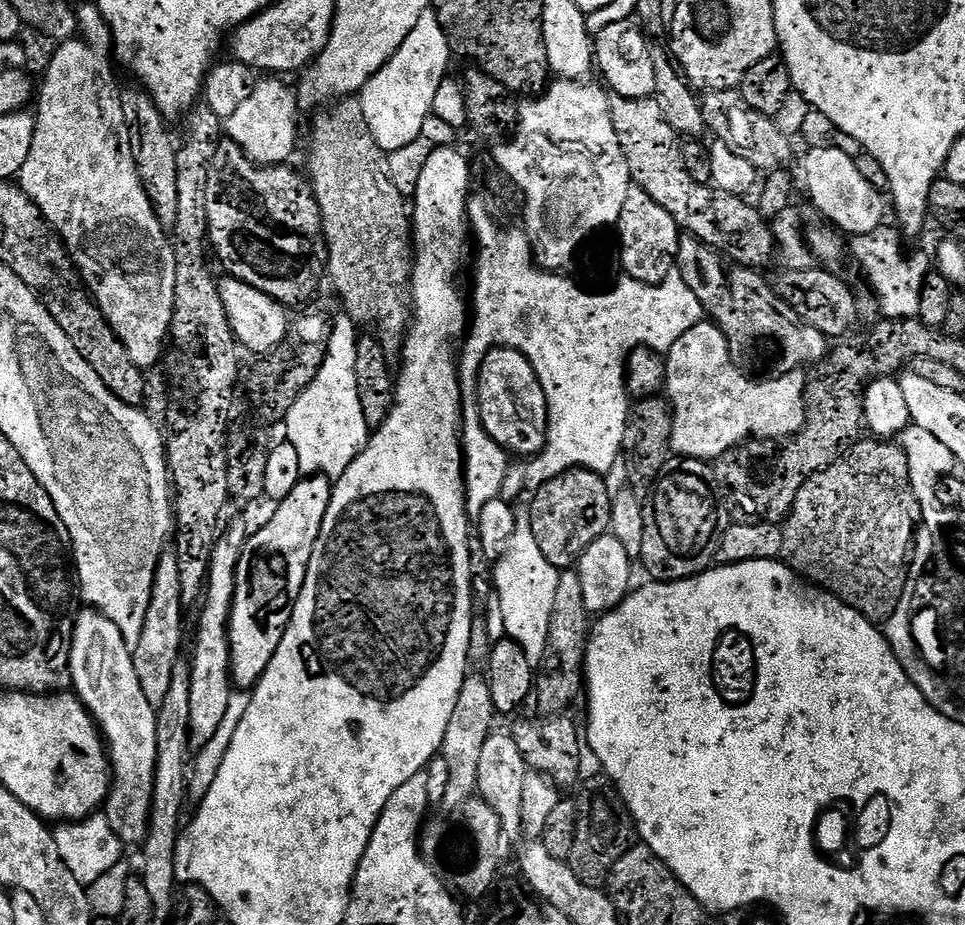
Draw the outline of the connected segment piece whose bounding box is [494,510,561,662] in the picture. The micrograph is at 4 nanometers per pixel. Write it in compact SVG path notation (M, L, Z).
M527 511L516 512L516 532L503 556L495 561L494 568L494 595L501 600L506 637L526 650L526 658L539 662L544 657L546 638L550 634L550 613L554 611L554 594L558 590L561 569L550 566L546 554L538 550L532 533L532 518Z

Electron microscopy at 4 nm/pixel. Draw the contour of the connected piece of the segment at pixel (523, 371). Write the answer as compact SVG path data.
M495 347L479 361L478 368L480 385L474 395L481 404L486 434L513 457L538 456L548 437L548 403L530 362L518 350Z

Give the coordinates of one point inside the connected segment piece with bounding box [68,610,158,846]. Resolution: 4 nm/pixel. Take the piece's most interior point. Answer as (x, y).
(103, 676)

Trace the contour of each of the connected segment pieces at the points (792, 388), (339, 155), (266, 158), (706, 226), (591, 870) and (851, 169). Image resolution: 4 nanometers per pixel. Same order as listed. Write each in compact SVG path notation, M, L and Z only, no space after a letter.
M700 321L686 330L678 342L674 342L672 349L666 353L664 383L666 399L672 409L671 451L677 457L714 462L722 453L751 439L780 442L804 428L807 408L804 406L806 376L803 371L785 372L777 375L777 380L760 381L744 376L744 370L732 363L726 338L712 321Z
M341 98L325 107L319 113L320 117L312 124L312 154L308 158L308 166L312 170L310 183L312 192L316 195L316 200L320 204L322 214L322 226L324 227L324 237L328 243L328 271L327 279L332 279L332 284L336 287L336 292L340 295L340 300L344 303L343 311L361 329L374 330L374 335L379 344L389 354L399 353L404 347L404 342L408 334L408 329L412 323L414 315L412 311L412 266L414 263L414 237L412 235L412 217L410 215L409 201L394 186L390 178L390 162L388 153L374 142L374 134L370 134L370 126L366 126L366 114L362 114L362 106L359 99Z
M260 78L254 94L226 122L227 139L232 140L255 164L288 164L296 152L296 119L302 115L298 96L280 78Z
M616 96L612 100L612 121L622 154L626 154L626 162L630 166L633 185L650 194L650 198L670 213L687 235L704 241L745 268L759 269L764 266L760 264L773 263L777 251L773 225L755 203L747 204L749 201L745 197L724 193L690 176L684 169L681 137L676 135L670 122L666 122L662 106L658 106L655 98L635 100Z
M600 774L593 778L592 784L596 788L586 789L584 797L579 797L578 800L578 826L574 834L574 850L570 850L570 858L566 863L583 884L591 888L600 888L612 873L612 867L616 865L618 858L622 858L622 854L626 854L632 845L637 843L638 837L632 815L615 787L609 786L605 777Z
M808 148L804 156L804 184L808 187L808 196L812 199L812 204L825 216L829 225L841 228L844 232L849 232L849 237L870 234L872 230L877 230L880 225L885 223L884 204L886 208L886 200L882 193L874 186L870 186L870 182L866 182L866 178L862 178L862 174L858 174L858 166L855 159L848 157L838 149L814 149Z

